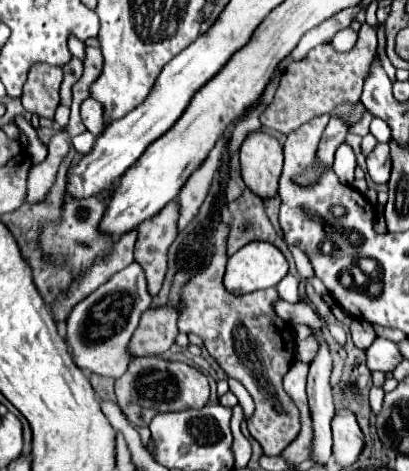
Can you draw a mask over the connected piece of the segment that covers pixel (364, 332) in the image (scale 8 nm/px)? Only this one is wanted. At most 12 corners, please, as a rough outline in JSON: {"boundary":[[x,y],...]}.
{"boundary":[[355,319],[349,329],[359,349],[377,337],[371,323]]}

